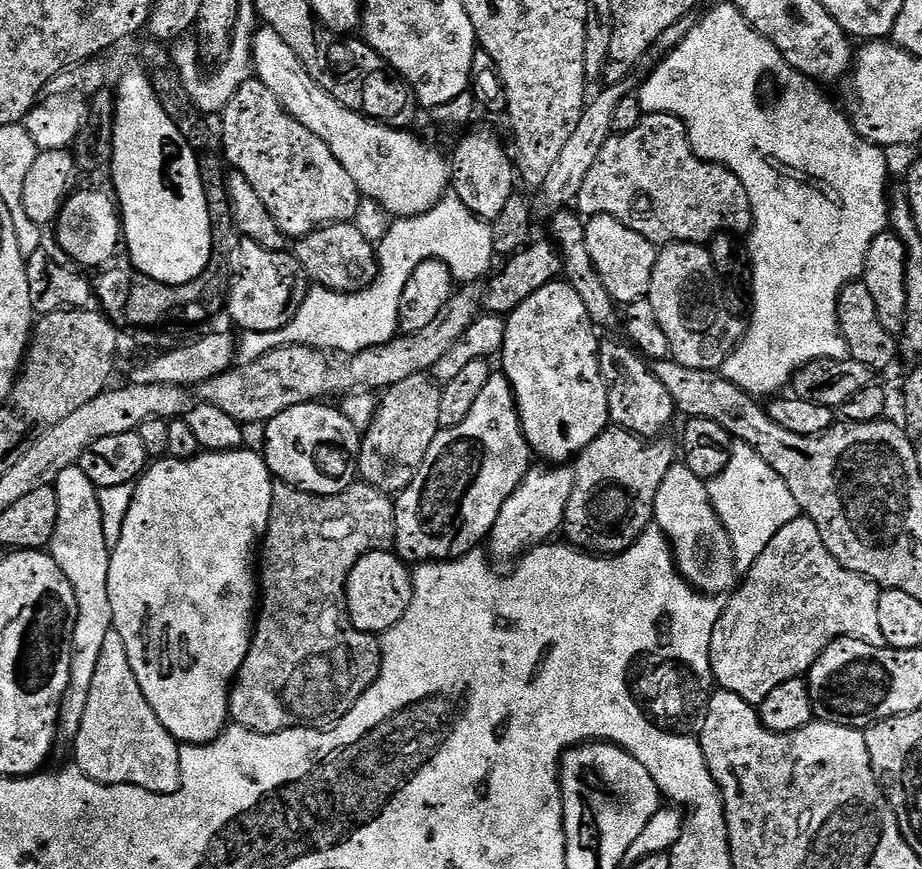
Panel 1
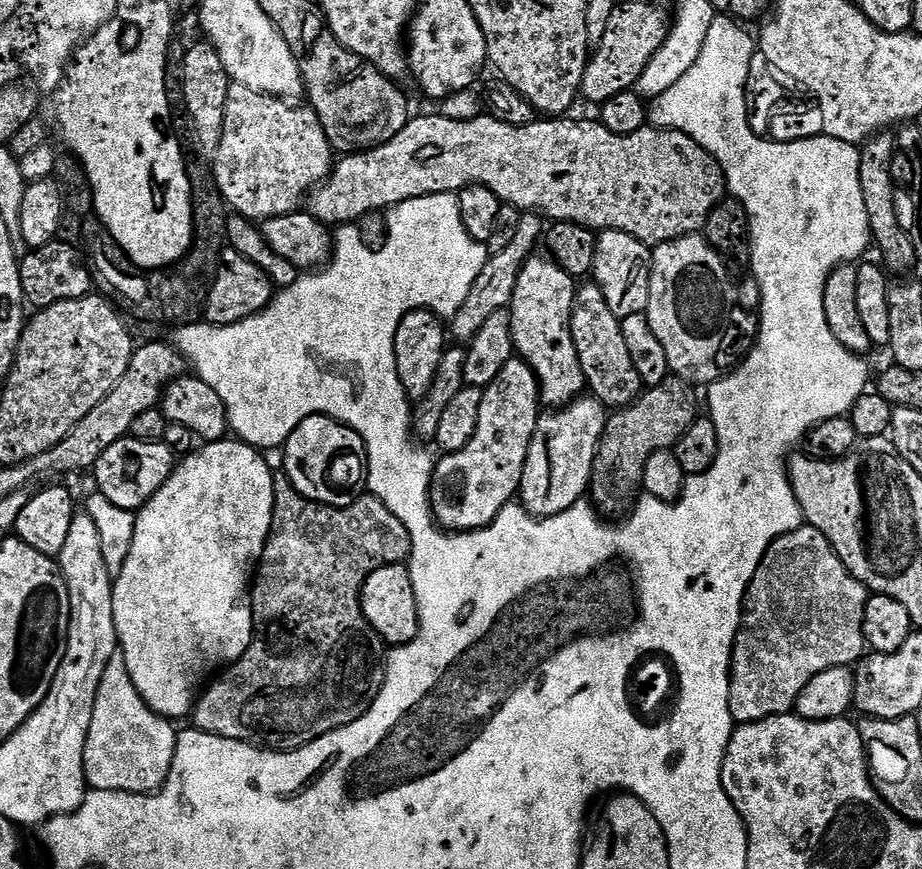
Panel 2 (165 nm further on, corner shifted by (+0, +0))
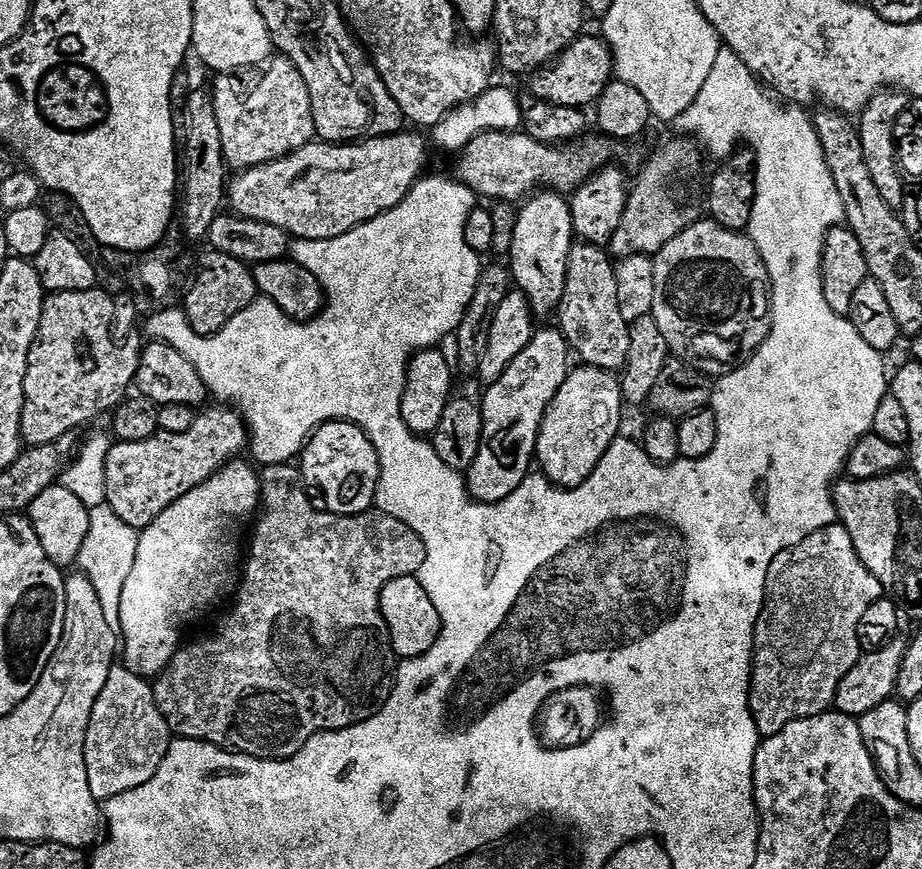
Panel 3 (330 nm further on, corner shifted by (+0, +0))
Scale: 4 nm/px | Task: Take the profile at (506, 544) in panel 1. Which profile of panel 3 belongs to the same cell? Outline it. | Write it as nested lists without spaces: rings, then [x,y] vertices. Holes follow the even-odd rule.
[[[573,367],[569,371],[566,382],[562,382],[558,394],[554,394],[554,402],[550,402],[542,418],[540,433],[536,439],[534,460],[538,468],[540,464],[539,471],[550,484],[565,490],[582,486],[582,482],[586,482],[586,478],[594,474],[608,447],[618,439],[619,432],[616,431],[620,428],[620,411],[625,411],[626,408],[619,379],[613,373],[604,372],[600,368],[579,367]]]

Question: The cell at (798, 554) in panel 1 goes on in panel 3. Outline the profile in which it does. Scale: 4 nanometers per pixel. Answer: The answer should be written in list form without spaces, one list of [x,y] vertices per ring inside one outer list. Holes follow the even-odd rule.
[[[839,522],[810,534],[810,538],[802,538],[802,542],[798,542],[798,546],[790,546],[790,550],[782,550],[782,554],[778,554],[778,558],[774,558],[774,562],[770,562],[770,570],[766,574],[766,586],[764,587],[764,609],[760,612],[754,634],[752,685],[748,695],[748,705],[761,737],[778,734],[795,720],[820,716],[835,705],[838,686],[842,682],[842,678],[846,678],[846,674],[850,674],[850,670],[854,670],[854,666],[862,655],[860,635],[858,634],[862,614],[866,614],[866,610],[870,610],[870,606],[874,606],[874,602],[881,600],[884,595],[883,586],[878,582],[878,578],[874,578],[874,574],[870,574],[870,570],[866,570],[862,558],[858,558],[858,554],[854,550],[854,542],[850,542],[850,534],[846,534],[843,524]]]

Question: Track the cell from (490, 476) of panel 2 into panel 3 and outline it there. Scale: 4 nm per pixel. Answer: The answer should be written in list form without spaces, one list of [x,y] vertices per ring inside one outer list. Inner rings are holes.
[[[544,328],[541,332],[539,329],[526,350],[510,362],[502,378],[487,385],[485,392],[488,393],[482,399],[482,442],[478,458],[474,458],[466,473],[468,490],[481,504],[497,504],[514,494],[514,490],[518,490],[520,483],[529,476],[531,468],[528,467],[533,467],[540,423],[570,371],[568,340],[563,332],[552,328]]]

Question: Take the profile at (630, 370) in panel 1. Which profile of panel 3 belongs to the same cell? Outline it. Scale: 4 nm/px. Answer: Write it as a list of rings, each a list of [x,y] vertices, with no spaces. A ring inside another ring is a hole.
[[[583,242],[573,243],[568,259],[566,288],[558,309],[560,316],[559,331],[568,340],[568,347],[573,353],[581,356],[583,363],[590,368],[600,368],[604,372],[619,373],[626,362],[626,354],[630,352],[630,322],[622,318],[622,310],[618,310],[618,278],[613,257],[603,247]]]

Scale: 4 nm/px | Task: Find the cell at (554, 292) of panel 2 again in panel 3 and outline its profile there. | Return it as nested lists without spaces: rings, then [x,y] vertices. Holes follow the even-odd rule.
[[[540,190],[519,205],[510,253],[510,275],[537,317],[548,316],[551,312],[553,315],[560,307],[573,243],[571,206],[561,193]]]

